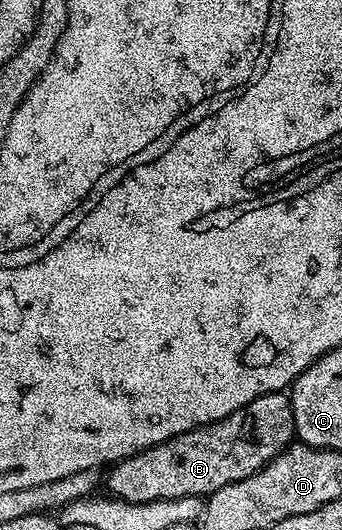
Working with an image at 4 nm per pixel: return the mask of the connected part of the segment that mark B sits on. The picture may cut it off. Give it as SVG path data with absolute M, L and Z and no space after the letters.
M272 391L263 397L255 397L255 401L243 405L243 409L235 409L235 413L219 421L208 423L205 427L196 427L187 433L179 433L159 445L112 464L108 468L109 475L107 471L108 494L114 499L122 499L128 503L146 503L196 495L208 497L223 489L223 485L243 481L263 469L280 451L284 451L294 442L296 434L297 422L288 394L285 391Z

